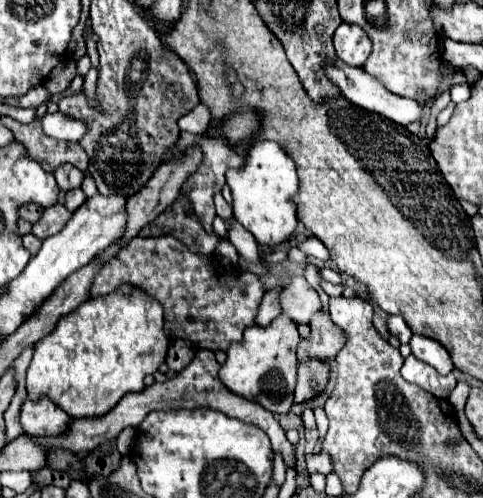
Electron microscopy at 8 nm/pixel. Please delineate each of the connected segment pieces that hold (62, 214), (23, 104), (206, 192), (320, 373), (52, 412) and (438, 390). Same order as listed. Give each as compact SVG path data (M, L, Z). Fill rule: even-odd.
M54 204L50 208L44 208L44 212L40 214L40 220L34 222L32 226L32 234L40 240L56 234L58 230L62 230L62 226L66 226L68 218L72 214L62 206L62 204Z
M36 86L36 88L32 88L32 90L28 90L24 96L20 96L20 98L8 98L8 100L4 100L4 104L8 104L8 106L14 106L14 108L30 108L30 106L34 106L34 104L42 104L44 100L48 100L48 94L46 94L46 90L44 90L44 86Z
M182 132L180 134L180 140L178 140L178 146L174 146L174 150L170 150L170 154L166 156L168 160L174 158L174 156L180 156L182 150L186 150L186 146L192 146L194 142L198 142L202 146L202 152L204 152L204 162L200 166L200 170L196 170L182 186L182 192L186 192L192 202L194 202L194 210L198 212L200 220L204 222L212 222L216 212L214 212L214 204L212 204L212 196L226 184L224 180L224 174L228 168L234 168L234 166L242 166L242 154L238 154L234 148L226 146L224 142L218 142L218 140L208 140L204 136L194 136L194 134L188 134L188 132Z
M310 360L298 370L298 384L294 390L294 402L306 402L320 394L328 382L328 366L320 360Z
M40 398L38 402L34 402L34 400L24 400L24 404L22 404L20 424L22 424L24 432L30 434L30 436L58 434L58 430L66 430L66 422L68 422L68 416L62 412L62 408L58 408L54 402L50 402L50 398Z
M412 354L404 360L402 364L402 378L406 382L412 382L412 384L418 384L420 388L424 388L426 392L434 394L436 398L448 398L450 392L454 390L456 386L456 378L454 374L450 372L448 376L442 376L438 374L432 366L420 362L418 358L414 358Z

